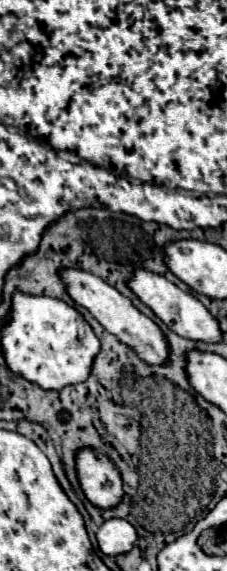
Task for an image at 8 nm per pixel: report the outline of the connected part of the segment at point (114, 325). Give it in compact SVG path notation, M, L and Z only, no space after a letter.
M66 268L60 272L60 276L66 282L66 290L72 296L72 300L84 308L88 308L92 312L92 316L110 332L114 334L122 344L128 344L128 348L132 348L146 364L152 366L164 366L170 360L170 344L168 338L164 336L164 332L160 330L160 326L150 320L148 316L144 316L126 296L122 296L114 286L106 284L102 278L84 272L84 270L76 270L76 268Z

